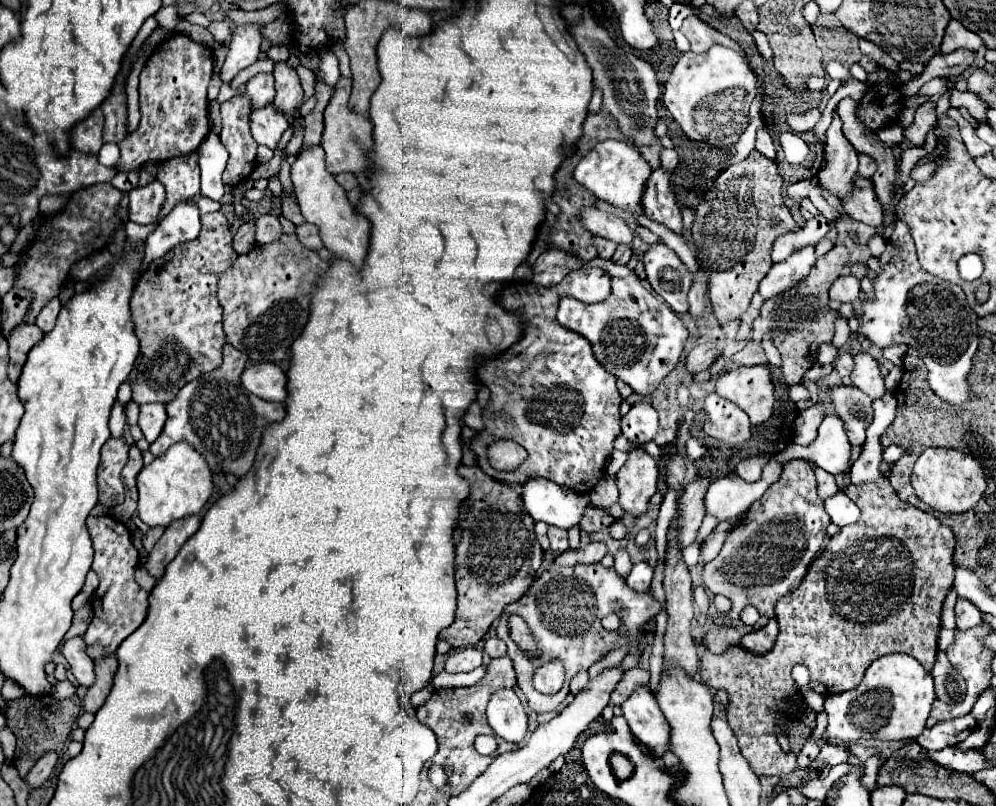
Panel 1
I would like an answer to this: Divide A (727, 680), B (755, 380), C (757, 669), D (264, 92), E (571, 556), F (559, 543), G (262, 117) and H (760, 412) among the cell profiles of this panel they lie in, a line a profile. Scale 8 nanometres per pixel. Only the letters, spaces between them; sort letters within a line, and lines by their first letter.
A C
B H
D
E
F
G

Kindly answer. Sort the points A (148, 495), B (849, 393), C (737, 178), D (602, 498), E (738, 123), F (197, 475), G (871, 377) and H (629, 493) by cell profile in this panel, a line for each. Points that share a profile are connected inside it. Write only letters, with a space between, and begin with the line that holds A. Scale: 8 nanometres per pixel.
A F
B
C
D
E
G
H

